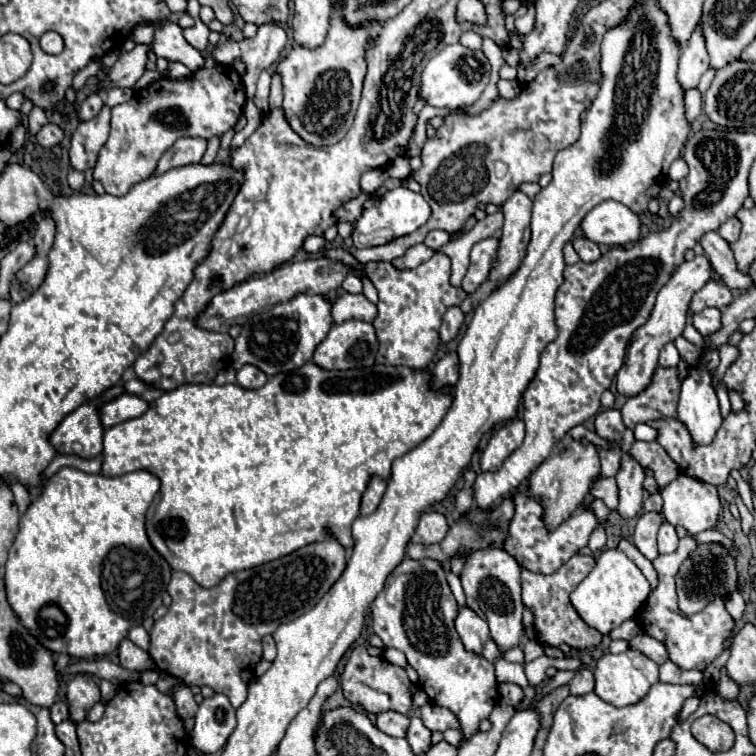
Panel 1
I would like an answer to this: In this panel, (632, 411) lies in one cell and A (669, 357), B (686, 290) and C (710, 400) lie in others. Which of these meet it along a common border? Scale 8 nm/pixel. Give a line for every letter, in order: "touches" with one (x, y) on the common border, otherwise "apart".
A: touches (667, 367)
B: touches (646, 385)
C: touches (678, 398)

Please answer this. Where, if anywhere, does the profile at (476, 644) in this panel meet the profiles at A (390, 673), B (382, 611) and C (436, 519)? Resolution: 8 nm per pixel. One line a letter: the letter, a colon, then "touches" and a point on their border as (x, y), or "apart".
A: apart
B: touches (459, 636)
C: apart

